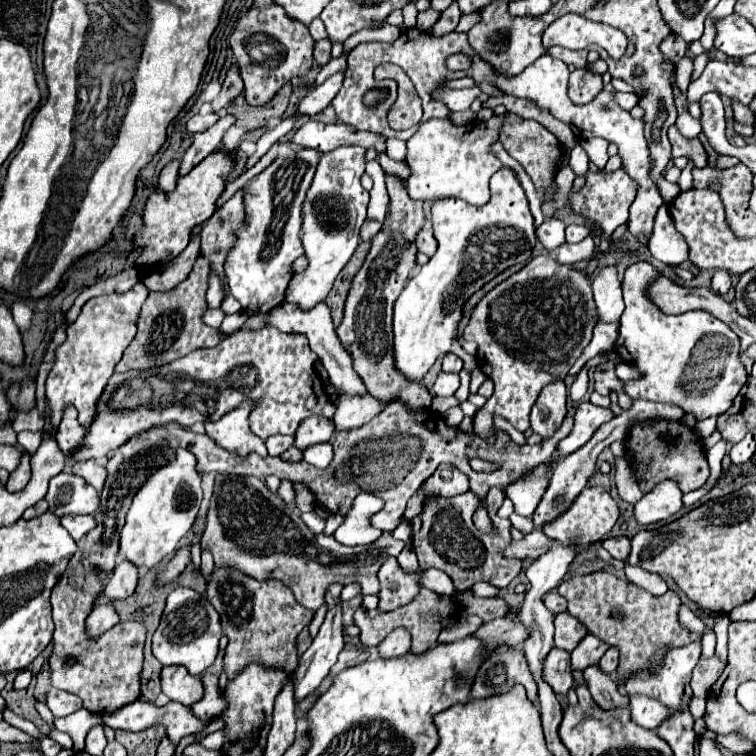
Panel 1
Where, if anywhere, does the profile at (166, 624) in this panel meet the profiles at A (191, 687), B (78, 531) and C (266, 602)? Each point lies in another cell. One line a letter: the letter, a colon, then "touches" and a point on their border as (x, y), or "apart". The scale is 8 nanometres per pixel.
A: touches (182, 666)
B: apart
C: touches (216, 612)

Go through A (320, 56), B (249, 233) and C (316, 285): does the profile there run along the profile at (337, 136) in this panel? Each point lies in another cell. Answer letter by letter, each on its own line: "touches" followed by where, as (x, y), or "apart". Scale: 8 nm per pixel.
A: apart
B: touches (315, 149)
C: touches (345, 145)

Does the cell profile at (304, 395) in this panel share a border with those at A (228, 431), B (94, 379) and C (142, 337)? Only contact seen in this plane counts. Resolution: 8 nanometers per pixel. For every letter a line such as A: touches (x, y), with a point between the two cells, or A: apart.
A: touches (247, 418)
B: touches (98, 401)
C: touches (186, 354)

